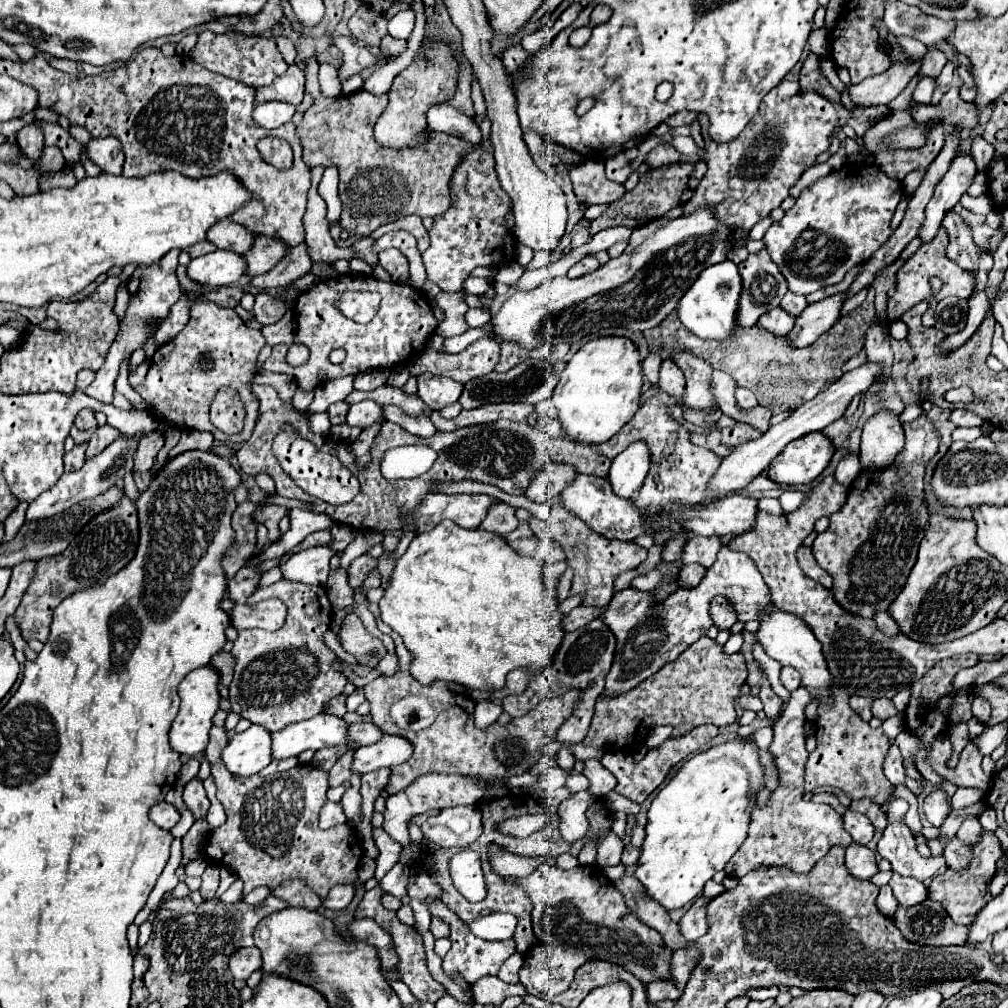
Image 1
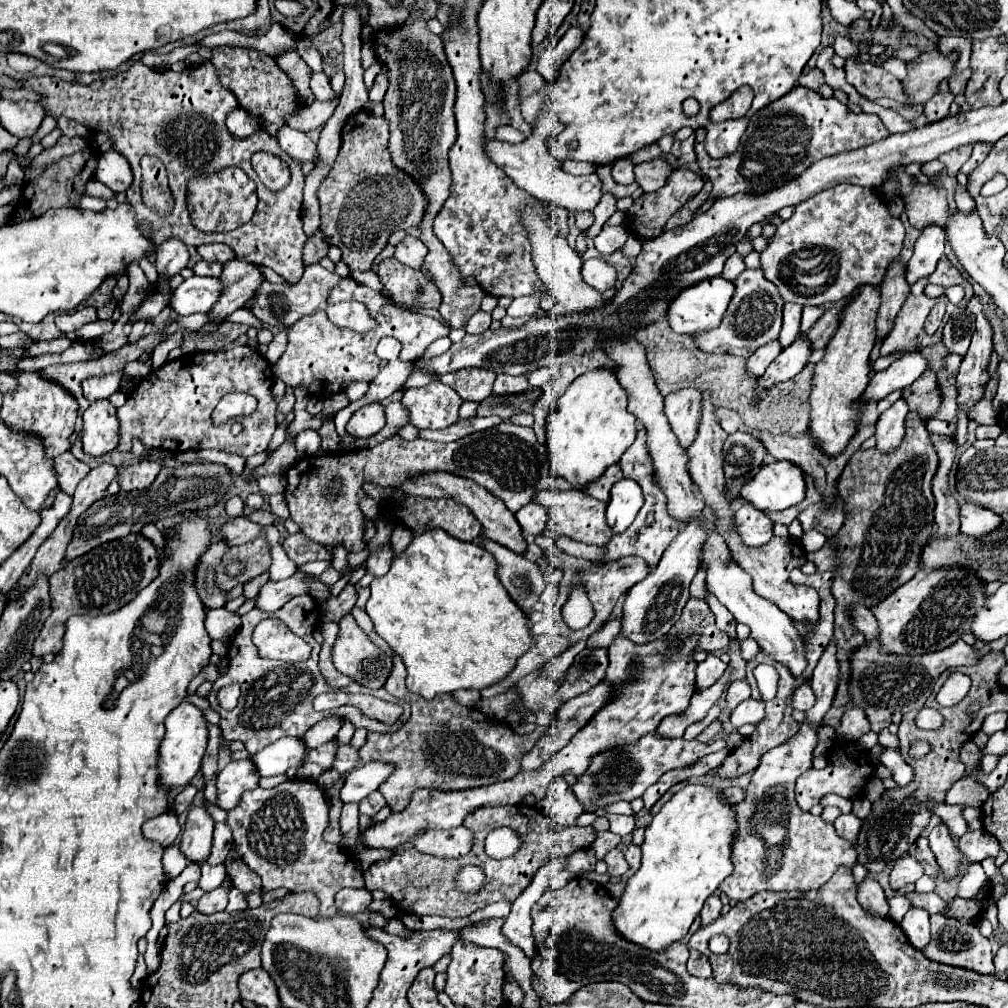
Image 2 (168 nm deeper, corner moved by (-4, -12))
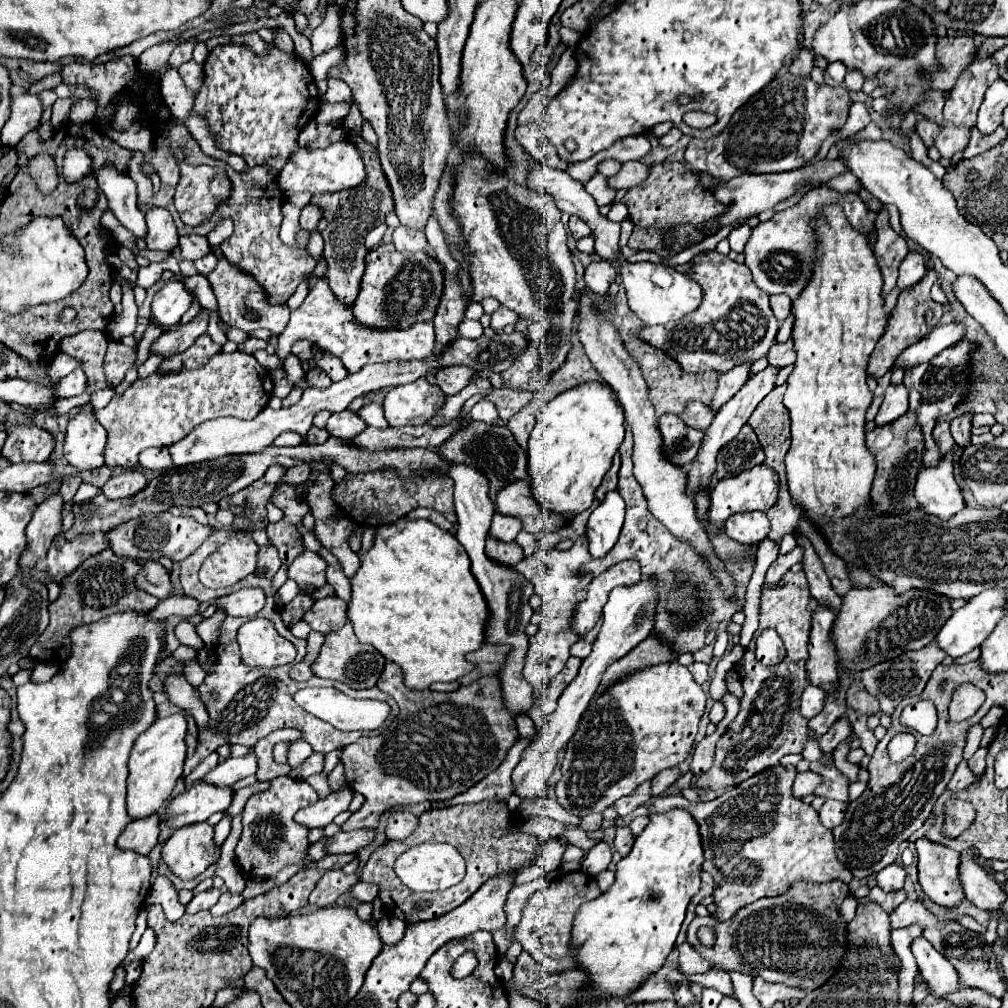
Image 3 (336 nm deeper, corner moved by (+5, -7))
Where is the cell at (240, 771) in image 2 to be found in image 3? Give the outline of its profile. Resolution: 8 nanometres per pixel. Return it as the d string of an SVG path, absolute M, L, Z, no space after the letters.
M195 783L181 795L173 797L169 807L161 815L161 821L165 821L171 829L203 823L213 813L225 811L231 805L231 797L233 789L209 789L209 785Z

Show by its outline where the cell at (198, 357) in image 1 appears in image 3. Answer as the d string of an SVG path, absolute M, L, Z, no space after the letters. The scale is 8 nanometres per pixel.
M235 351L231 355L217 353L209 365L193 371L181 371L171 375L153 373L147 379L137 379L121 397L113 397L105 409L95 411L95 419L107 431L107 445L103 451L105 465L109 467L135 467L137 455L147 447L169 447L171 443L185 437L199 423L217 419L217 417L235 417L235 419L253 419L259 411L267 407L267 401L273 393L273 381L269 379L269 371L265 371L253 355Z

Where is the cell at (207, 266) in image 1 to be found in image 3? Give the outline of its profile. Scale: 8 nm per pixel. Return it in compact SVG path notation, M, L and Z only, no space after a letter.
M179 281L165 283L157 291L157 295L151 303L151 315L149 315L151 325L155 325L159 329L177 325L181 321L183 313L191 307L191 301L193 301L193 297L189 295L189 291L185 289L183 283L179 283Z

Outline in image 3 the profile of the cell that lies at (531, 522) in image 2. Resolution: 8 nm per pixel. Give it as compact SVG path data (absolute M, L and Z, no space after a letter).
M493 515L491 529L489 529L489 535L493 539L511 543L517 537L519 531L521 531L521 525L517 525L517 521L513 521L513 517L497 517L497 515Z

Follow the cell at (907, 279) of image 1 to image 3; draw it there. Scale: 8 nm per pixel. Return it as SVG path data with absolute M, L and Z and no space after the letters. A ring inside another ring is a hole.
M929 271L921 283L917 283L913 289L907 289L905 293L899 295L899 301L891 313L891 321L889 321L889 327L883 335L883 339L877 343L875 351L871 353L871 359L869 359L869 367L867 367L867 375L869 377L875 377L875 379L881 379L895 363L895 359L913 343L917 343L921 337L925 337L941 319L941 313L943 313L943 305L935 303L931 297L929 297L929 291L931 291L931 285L933 283L939 283L937 279L937 273L935 271ZM925 311L933 311L933 321L929 321L925 325Z

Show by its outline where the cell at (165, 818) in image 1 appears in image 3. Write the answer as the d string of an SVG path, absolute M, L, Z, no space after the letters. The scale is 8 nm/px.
M157 815L131 821L125 831L117 839L119 849L129 849L141 855L149 855L149 851L157 845L159 837L159 825L157 825Z

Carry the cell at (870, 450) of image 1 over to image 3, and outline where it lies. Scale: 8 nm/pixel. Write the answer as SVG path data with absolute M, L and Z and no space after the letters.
M889 385L885 393L885 401L875 417L877 425L885 425L889 421L899 419L909 409L907 401L909 401L909 391L905 389L905 385Z

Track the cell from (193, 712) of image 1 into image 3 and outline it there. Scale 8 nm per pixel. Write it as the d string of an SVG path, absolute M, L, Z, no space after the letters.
M181 713L157 719L145 733L141 733L129 755L129 777L127 777L127 815L131 819L143 819L159 811L169 799L177 779L183 773L185 759L185 737L187 721Z

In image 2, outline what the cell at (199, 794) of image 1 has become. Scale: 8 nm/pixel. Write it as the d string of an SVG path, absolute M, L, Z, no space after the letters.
M200 806L192 808L188 812L186 828L180 840L182 854L192 862L204 862L210 854L212 830L214 830L214 820L210 818L210 814Z

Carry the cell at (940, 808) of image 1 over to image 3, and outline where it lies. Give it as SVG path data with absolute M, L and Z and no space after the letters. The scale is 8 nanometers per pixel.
M923 837L915 841L915 847L919 859L919 885L923 895L945 909L955 909L965 899L961 893L961 883L957 881L959 853Z

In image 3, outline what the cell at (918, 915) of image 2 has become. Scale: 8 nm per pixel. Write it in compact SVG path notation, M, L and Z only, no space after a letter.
M925 937L915 939L911 949L917 959L919 973L921 973L923 981L929 985L931 997L943 999L957 991L959 975L957 975L955 967L941 953L937 953Z

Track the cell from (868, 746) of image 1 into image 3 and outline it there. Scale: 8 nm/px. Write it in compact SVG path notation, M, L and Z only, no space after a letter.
M811 771L797 773L795 785L793 785L793 793L795 793L795 797L803 797L807 793L813 793L819 783L821 783L821 777L817 773L811 773Z

